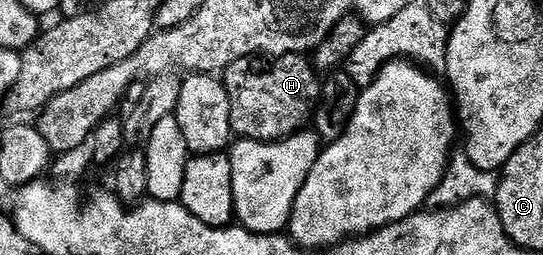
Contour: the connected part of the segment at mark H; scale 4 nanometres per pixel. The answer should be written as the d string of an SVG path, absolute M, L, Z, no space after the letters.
M306 54L248 57L233 61L233 65L229 65L226 71L222 72L221 78L229 93L231 134L241 139L256 139L262 143L277 143L280 139L288 139L312 122L315 107L319 104L321 75Z

